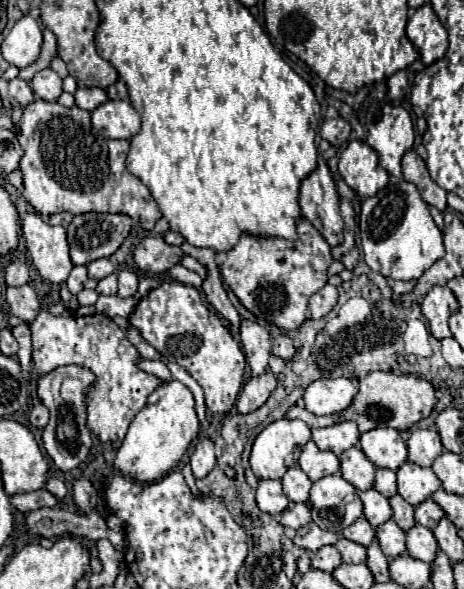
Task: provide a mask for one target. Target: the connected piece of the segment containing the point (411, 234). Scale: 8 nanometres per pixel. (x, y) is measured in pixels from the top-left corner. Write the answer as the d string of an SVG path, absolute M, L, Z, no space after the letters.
M405 180L389 182L375 196L363 200L359 230L367 266L391 280L419 278L433 262L445 256L443 236L433 222L429 206L423 202L419 188Z

